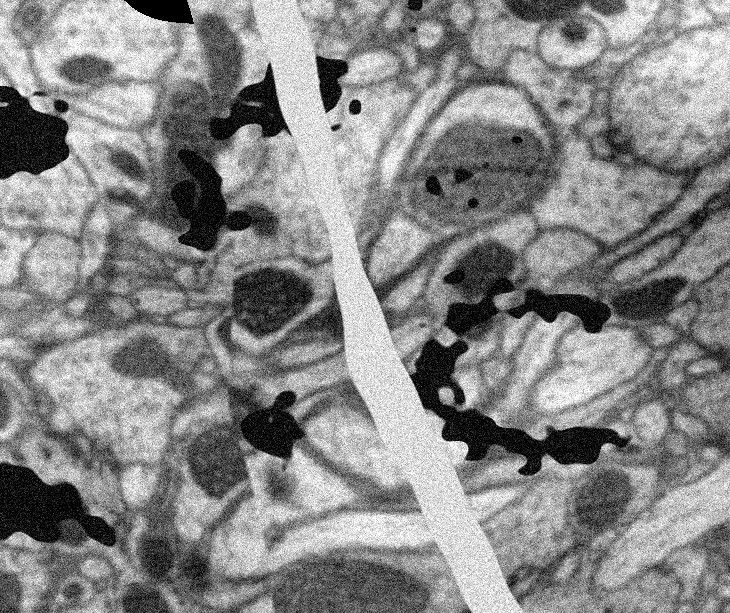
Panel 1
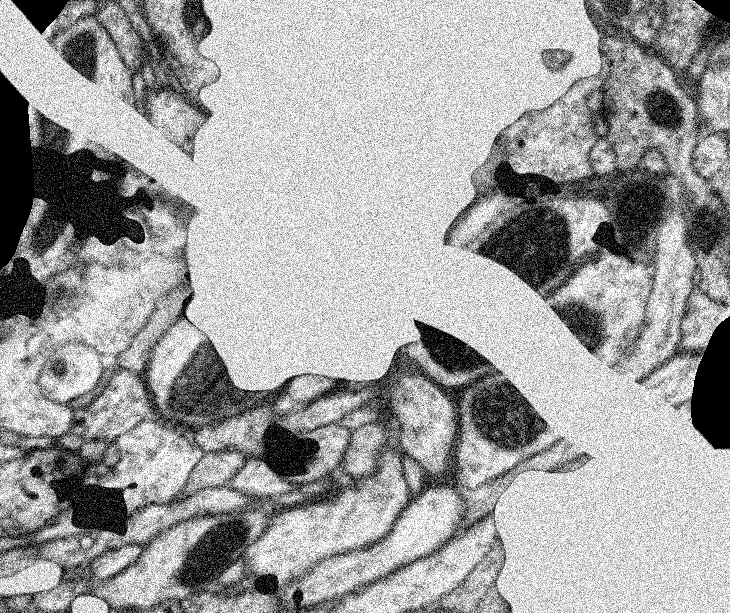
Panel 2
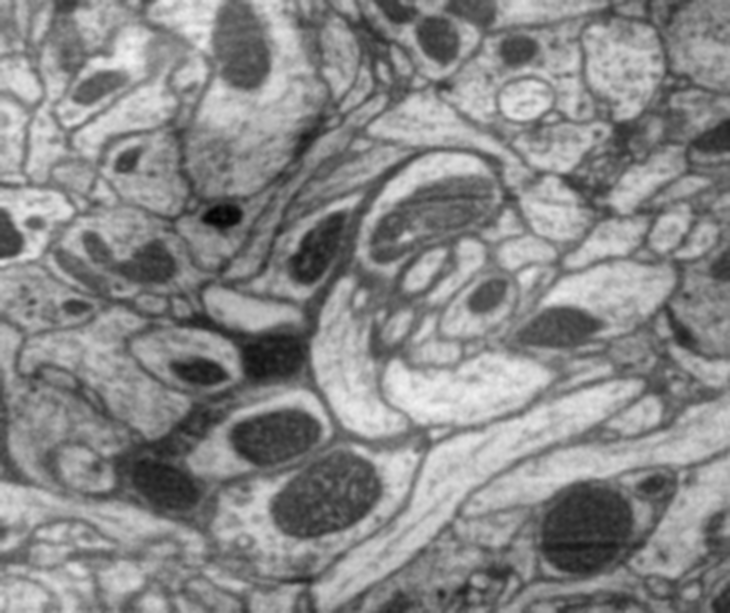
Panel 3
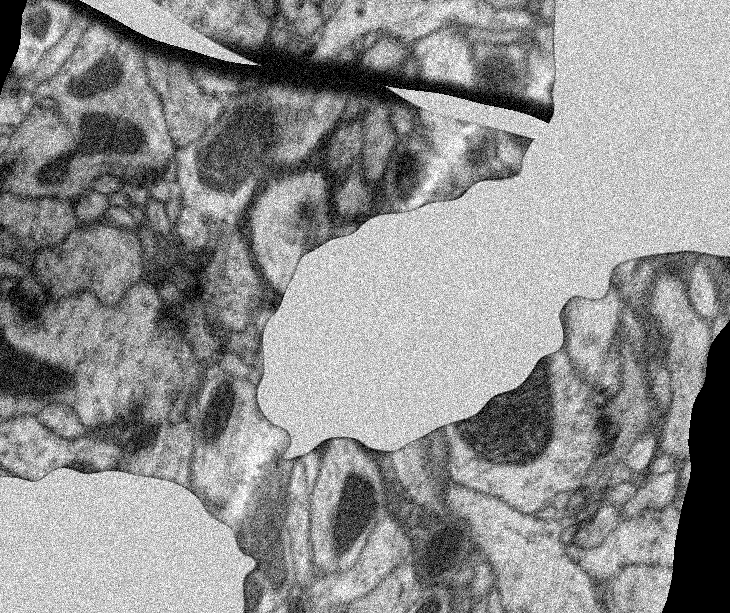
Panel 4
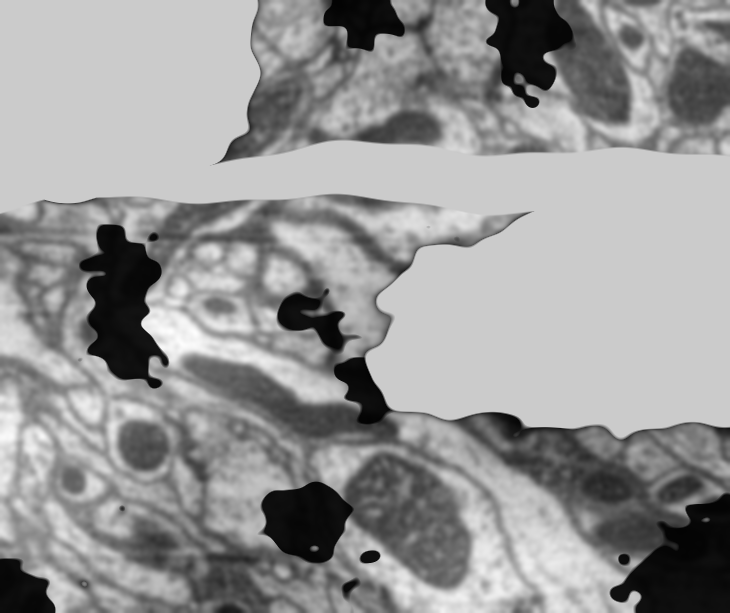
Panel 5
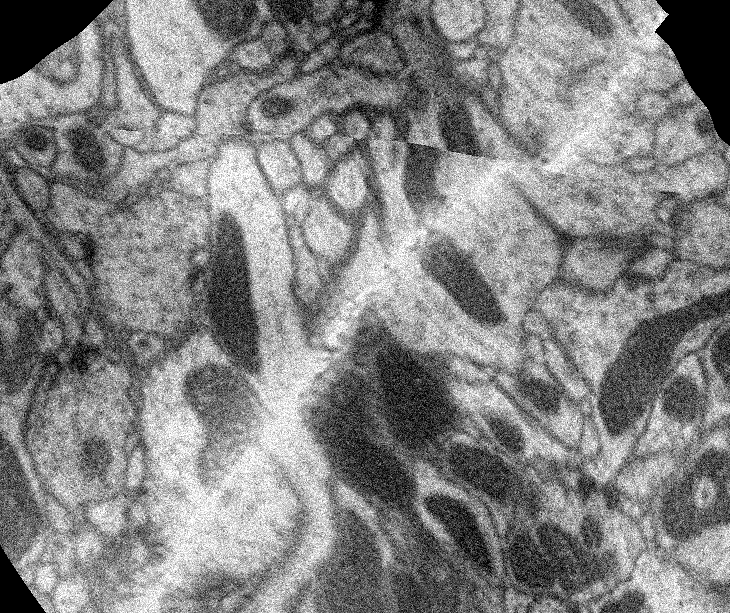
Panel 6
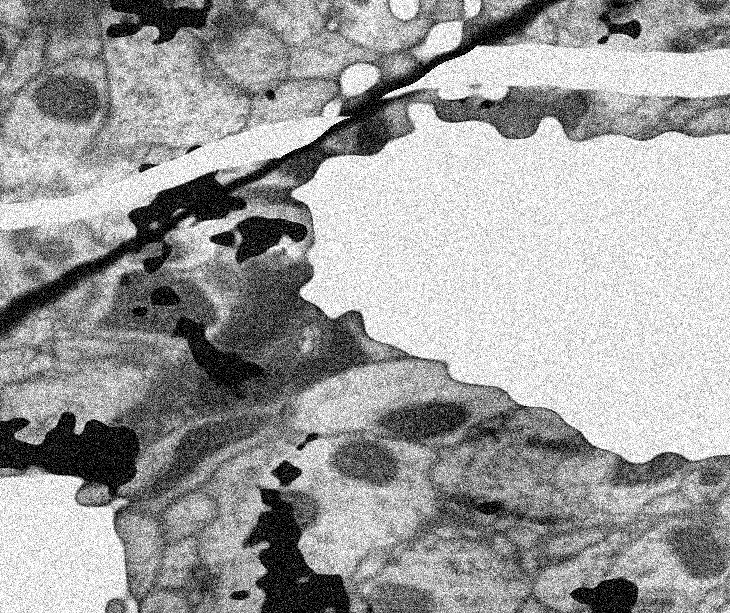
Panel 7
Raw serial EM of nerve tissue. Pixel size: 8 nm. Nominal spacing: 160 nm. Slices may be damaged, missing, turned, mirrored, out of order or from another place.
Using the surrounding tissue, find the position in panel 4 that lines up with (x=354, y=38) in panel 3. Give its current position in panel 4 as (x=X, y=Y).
(x=91, y=232)

